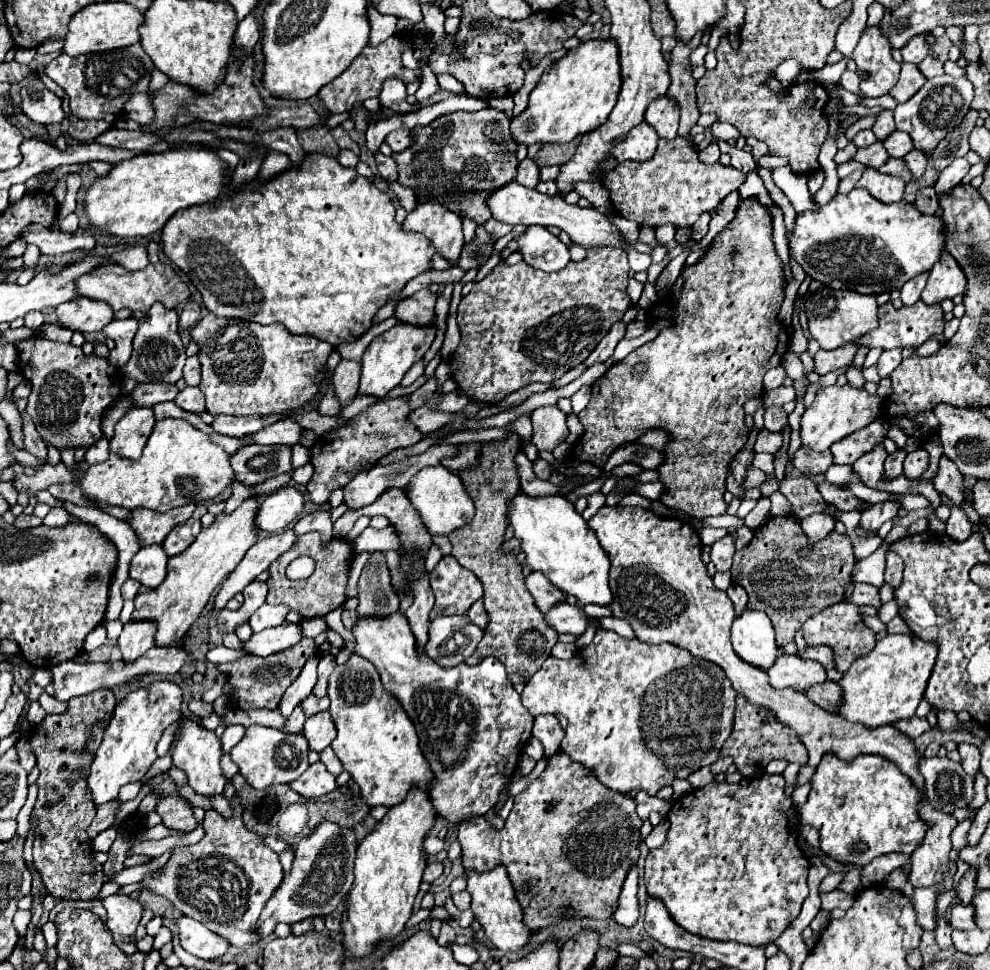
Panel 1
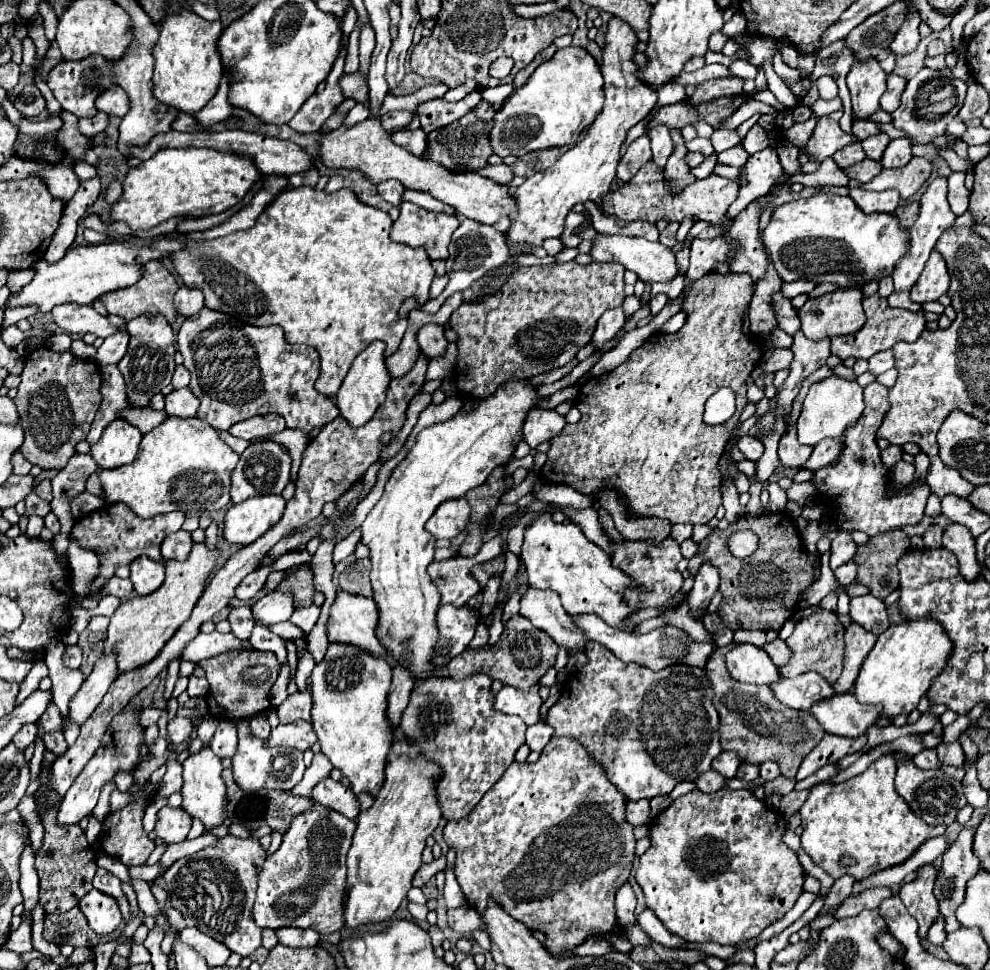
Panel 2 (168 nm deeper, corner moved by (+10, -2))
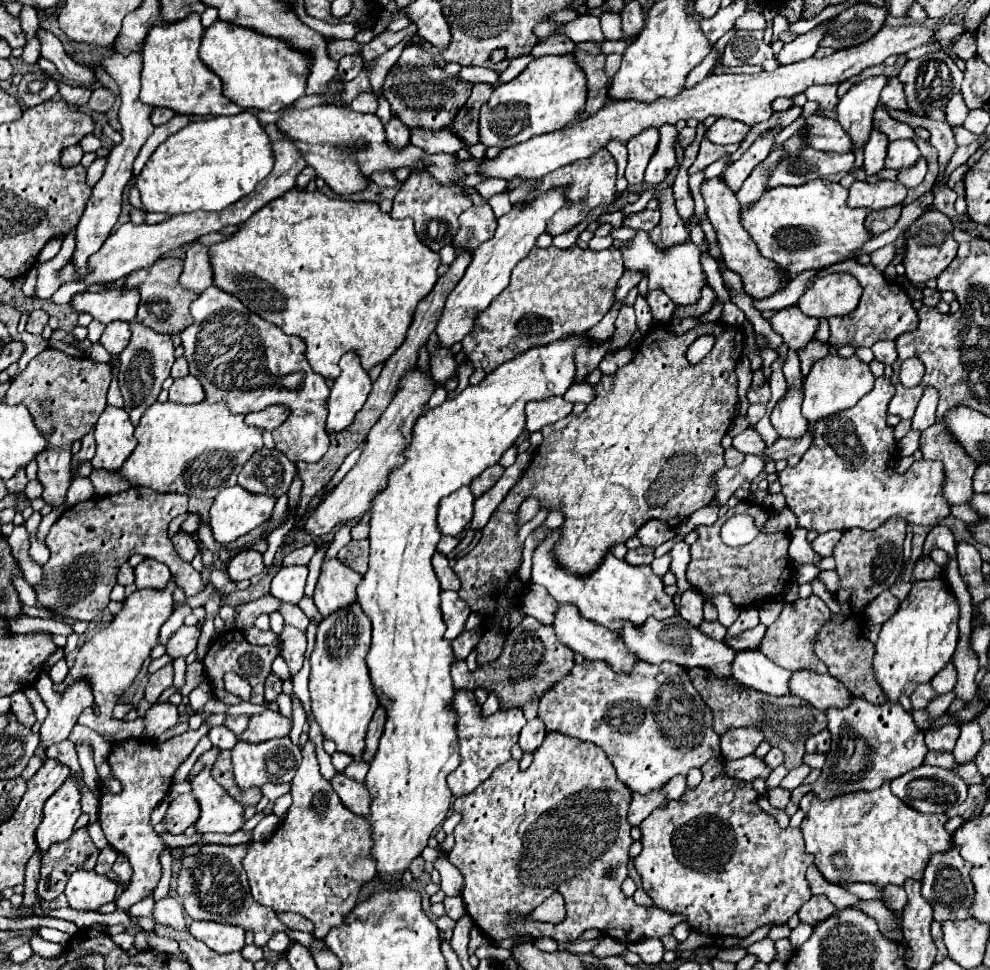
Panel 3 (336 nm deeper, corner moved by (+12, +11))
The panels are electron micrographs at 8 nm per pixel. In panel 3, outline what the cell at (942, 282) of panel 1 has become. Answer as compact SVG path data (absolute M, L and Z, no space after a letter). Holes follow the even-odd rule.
M940 211L924 213L922 217L918 217L914 221L914 225L910 227L910 235L906 241L906 255L904 255L906 279L910 283L924 285L928 279L938 277L950 265L950 261L956 257L956 249L958 249L956 241L952 239L952 229L954 229L954 225Z

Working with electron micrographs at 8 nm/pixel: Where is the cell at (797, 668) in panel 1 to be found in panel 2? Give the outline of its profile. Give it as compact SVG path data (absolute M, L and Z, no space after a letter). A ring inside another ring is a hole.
M802 674L790 680L780 678L778 686L772 686L772 692L784 706L796 710L810 710L812 704L836 696L834 688L820 674Z

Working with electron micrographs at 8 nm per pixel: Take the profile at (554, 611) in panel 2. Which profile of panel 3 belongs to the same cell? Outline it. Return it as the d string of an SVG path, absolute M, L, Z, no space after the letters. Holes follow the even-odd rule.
M558 603L556 607L556 613L554 613L554 631L558 635L558 639L568 645L572 651L576 653L582 653L584 659L604 659L612 665L614 671L630 671L632 665L636 663L636 655L630 653L624 643L620 641L620 637L616 633L612 633L610 629L604 629L602 625L596 625L594 621L584 621L584 617L580 617L580 611L576 609L576 605L564 605L564 603Z

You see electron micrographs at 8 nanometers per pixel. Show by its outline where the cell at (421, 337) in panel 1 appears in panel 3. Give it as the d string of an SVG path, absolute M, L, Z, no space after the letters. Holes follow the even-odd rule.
M352 351L344 353L340 359L340 369L342 373L334 381L328 397L328 411L330 411L326 421L328 433L346 429L366 403L368 393L372 391L370 375L360 365L360 357L356 357L356 353Z

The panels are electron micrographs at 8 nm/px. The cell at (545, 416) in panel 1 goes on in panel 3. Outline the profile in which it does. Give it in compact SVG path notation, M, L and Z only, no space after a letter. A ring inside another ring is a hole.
M562 397L530 401L526 405L526 429L540 431L544 425L556 423L562 417L570 415L570 411L572 411L572 403L564 401Z

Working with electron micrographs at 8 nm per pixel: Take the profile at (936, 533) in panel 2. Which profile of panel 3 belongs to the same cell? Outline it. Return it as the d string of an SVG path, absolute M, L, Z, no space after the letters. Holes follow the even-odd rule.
M936 525L928 533L928 537L924 541L924 553L930 553L930 549L934 549L934 547L944 549L948 553L948 557L956 555L956 541L954 541L952 531L946 525Z

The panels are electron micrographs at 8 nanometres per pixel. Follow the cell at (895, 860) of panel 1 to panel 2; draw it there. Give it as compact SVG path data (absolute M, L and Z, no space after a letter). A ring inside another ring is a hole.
M842 876L840 880L836 880L834 886L832 886L832 890L830 890L830 894L828 894L826 900L824 900L824 906L822 906L820 914L828 914L828 912L832 912L838 904L842 904L842 902L850 896L852 886L854 886L854 878L852 878L852 876Z

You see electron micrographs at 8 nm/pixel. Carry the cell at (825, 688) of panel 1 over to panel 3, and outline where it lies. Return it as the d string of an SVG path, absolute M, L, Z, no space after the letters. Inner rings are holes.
M852 697L844 709L826 709L826 717L832 733L832 747L826 753L826 765L816 783L800 785L792 791L792 803L796 805L808 791L828 799L858 789L878 789L884 781L892 781L894 777L922 765L924 755L928 753L924 731L916 729L912 715L904 711L900 703L872 705L870 701Z

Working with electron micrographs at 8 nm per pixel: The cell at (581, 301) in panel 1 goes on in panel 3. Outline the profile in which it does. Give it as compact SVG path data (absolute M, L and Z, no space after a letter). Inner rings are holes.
M554 245L546 247L546 249L534 247L528 253L528 257L524 257L514 267L508 287L496 299L492 299L488 309L484 309L476 315L474 331L462 339L462 351L466 353L466 357L474 365L474 369L492 373L504 361L510 361L536 345L548 345L548 343L564 339L564 337L582 335L590 327L594 327L612 307L616 283L622 277L622 273L624 273L624 263L622 263L620 251L616 251L616 247L608 247L602 251L580 249L578 245L572 245L568 249L556 249Z

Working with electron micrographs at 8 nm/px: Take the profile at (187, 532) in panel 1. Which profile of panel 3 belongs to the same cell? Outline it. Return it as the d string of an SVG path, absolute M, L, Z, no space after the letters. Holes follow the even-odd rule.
M186 531L174 533L174 537L172 537L170 541L172 541L176 553L178 553L182 559L186 559L186 561L192 561L192 559L194 559L194 555L196 555L196 543L194 543L194 539L192 539Z

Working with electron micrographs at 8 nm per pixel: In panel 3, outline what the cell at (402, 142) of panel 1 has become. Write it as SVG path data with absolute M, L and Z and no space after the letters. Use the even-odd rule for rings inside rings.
M412 129L410 133L412 133L410 141L414 145L422 147L428 153L440 153L440 151L444 151L444 153L458 153L460 147L464 147L464 143L454 133L450 133L448 129L436 129L436 131Z

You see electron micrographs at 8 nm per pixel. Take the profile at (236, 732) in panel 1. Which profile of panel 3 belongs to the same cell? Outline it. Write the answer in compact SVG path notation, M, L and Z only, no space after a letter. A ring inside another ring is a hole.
M224 725L212 727L212 731L208 733L208 737L210 737L212 745L218 747L218 749L232 749L236 745L236 741L238 741L236 735L228 727L224 727Z

